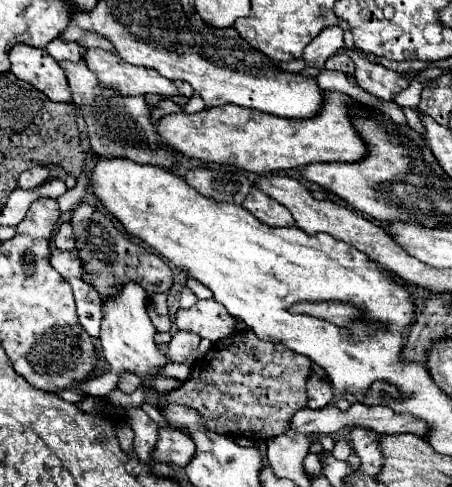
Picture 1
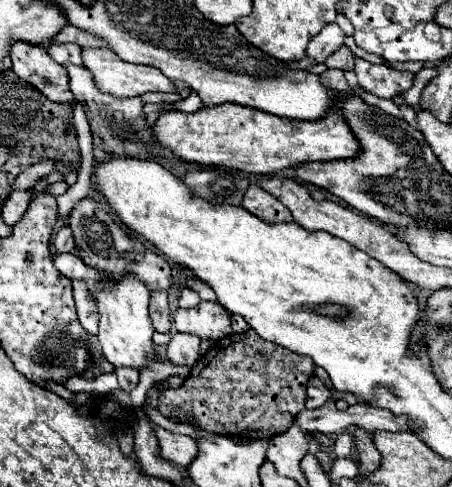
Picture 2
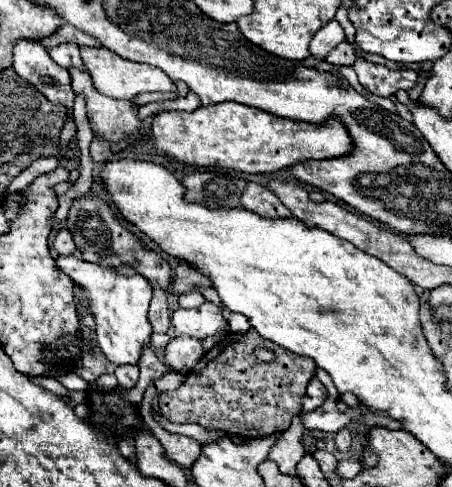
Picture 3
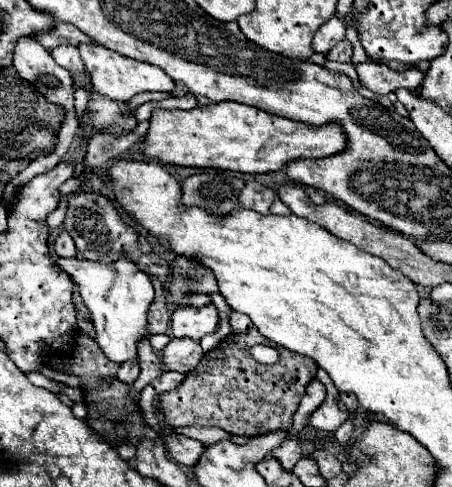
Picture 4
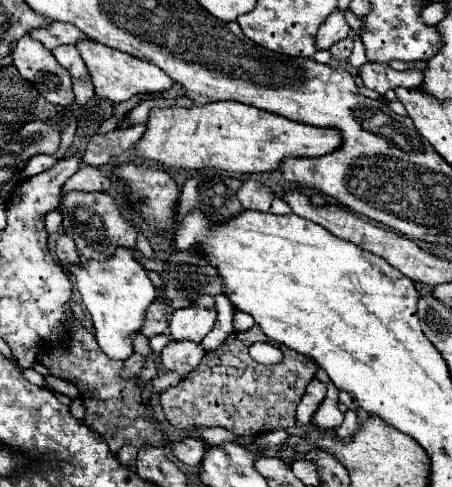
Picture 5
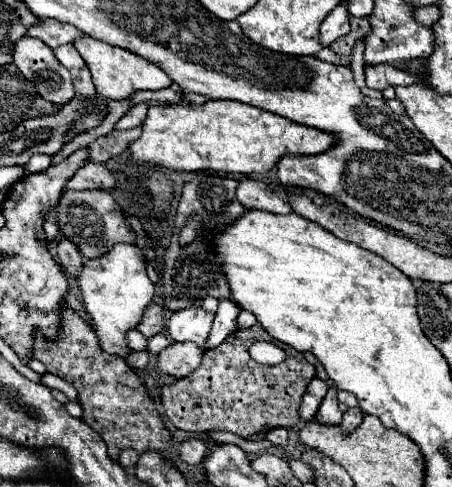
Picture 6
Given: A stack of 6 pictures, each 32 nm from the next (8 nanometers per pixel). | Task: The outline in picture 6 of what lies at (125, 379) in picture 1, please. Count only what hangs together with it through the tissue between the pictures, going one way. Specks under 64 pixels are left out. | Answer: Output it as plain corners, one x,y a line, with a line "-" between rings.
146,350
132,352
132,354
130,354
130,358
126,358
126,362
128,362
136,372
140,372
142,368
146,368
146,366
148,366
148,362
150,362
150,352
146,352

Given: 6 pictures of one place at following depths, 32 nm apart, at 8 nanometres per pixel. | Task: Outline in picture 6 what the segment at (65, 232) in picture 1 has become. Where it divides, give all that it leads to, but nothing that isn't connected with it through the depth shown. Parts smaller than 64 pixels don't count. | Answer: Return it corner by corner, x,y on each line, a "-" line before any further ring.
68,238
60,240
60,244
58,244
58,258
60,258
60,264
66,270
66,274
76,280
80,276
84,264
82,264
82,256
80,256
78,248

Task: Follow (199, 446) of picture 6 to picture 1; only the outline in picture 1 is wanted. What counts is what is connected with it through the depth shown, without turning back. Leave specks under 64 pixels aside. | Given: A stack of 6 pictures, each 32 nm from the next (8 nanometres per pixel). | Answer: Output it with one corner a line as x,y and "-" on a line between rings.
164,428
158,430
158,442
152,454
154,460
184,468
184,464
188,464
194,458
194,454
196,454
196,444
194,440
190,440
188,434

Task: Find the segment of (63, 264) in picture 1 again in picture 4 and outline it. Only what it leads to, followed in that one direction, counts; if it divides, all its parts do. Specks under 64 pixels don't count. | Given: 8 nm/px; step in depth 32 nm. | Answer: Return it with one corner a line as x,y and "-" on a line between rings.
120,256
112,264
78,264
78,260
56,262
76,282
78,292
86,308
90,310
96,330
96,342
102,348
102,352
110,360
120,364
136,358
136,342
140,338
146,338
146,312
150,302
154,300
154,286
148,274
144,274
128,256

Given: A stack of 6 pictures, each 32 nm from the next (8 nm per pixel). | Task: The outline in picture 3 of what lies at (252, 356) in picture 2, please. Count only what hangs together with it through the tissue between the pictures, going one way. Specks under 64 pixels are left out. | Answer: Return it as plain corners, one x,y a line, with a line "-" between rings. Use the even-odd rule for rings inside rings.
250,328
244,334
230,332
224,336
222,342
218,342
210,352
204,354
200,364
186,376
182,386
178,386
172,392
160,394
160,412
172,424
192,422
192,424
200,424
204,428
218,428
230,436
242,436
242,438
258,438
258,436
266,436
266,434
274,434
274,432
284,432
290,428
294,414
300,412
300,404
306,394
306,386
314,374
316,374
316,364
308,356
292,354
286,348
278,348
270,340
264,340
254,328
-
256,346
274,350
276,360
274,362
258,362
252,354
252,350
-
210,374
216,374
216,378
218,378
216,382
220,384
220,388
218,388
218,384
210,384
210,380
206,382
206,378
210,378

